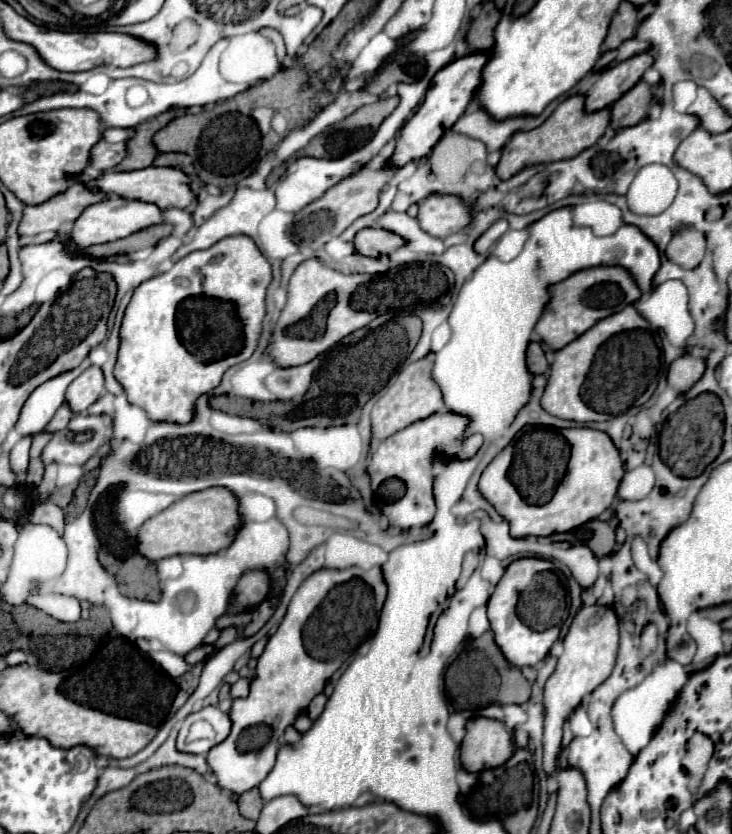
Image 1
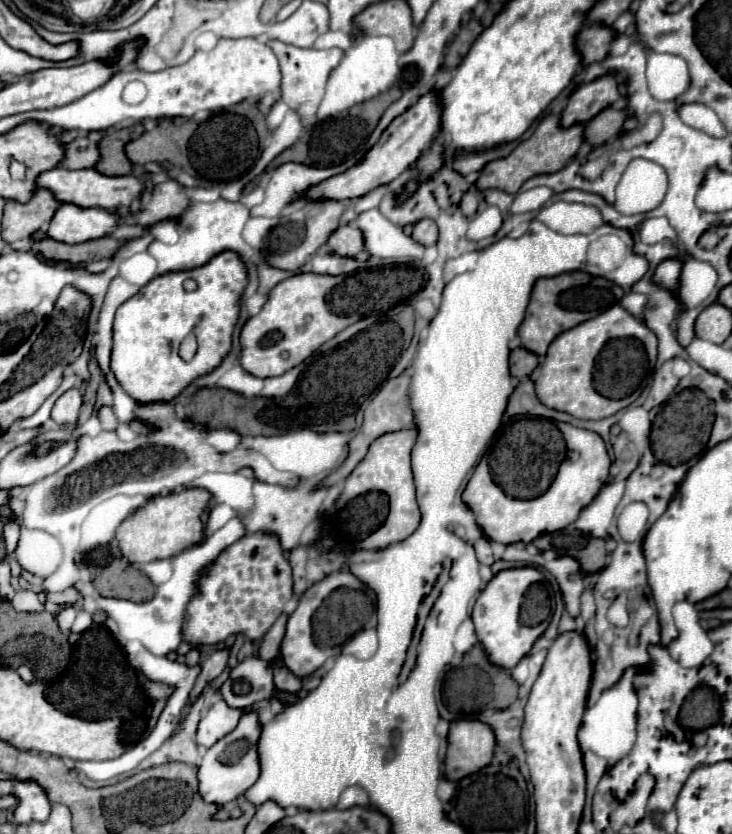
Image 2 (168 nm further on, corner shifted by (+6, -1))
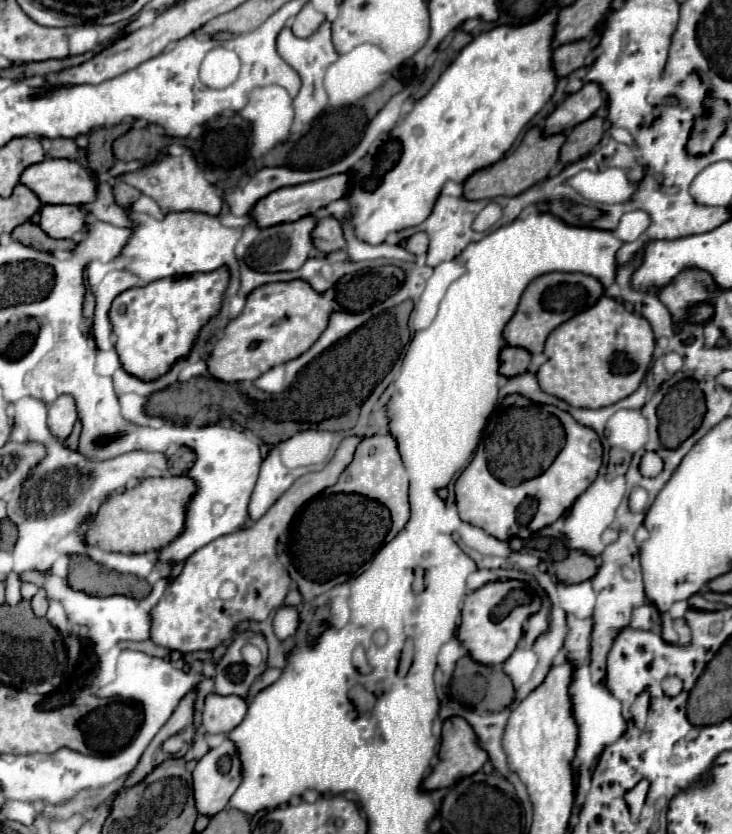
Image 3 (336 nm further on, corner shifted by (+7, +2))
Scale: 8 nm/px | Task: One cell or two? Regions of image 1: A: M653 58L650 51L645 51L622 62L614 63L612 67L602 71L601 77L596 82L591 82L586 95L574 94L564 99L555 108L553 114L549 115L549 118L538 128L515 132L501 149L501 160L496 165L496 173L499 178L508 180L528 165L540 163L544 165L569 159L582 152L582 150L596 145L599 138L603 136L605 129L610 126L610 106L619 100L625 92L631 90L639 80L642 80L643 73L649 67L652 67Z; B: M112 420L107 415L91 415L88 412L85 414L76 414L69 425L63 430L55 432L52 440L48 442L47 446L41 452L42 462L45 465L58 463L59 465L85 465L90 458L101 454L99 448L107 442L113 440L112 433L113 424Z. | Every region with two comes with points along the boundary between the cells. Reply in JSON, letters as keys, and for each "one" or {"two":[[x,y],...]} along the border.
{"A":{"two":[[586,95],[584,108],[587,111],[594,111],[605,106],[609,107]]},"B":"one"}

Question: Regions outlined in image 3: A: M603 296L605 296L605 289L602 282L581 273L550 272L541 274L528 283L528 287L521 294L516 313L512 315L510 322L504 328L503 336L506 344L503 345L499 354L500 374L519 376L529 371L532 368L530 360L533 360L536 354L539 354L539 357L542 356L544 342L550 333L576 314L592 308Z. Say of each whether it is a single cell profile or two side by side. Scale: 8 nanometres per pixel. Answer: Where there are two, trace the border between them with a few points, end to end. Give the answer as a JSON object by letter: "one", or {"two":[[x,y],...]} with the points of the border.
{"A":{"two":[[506,344],[523,347],[532,357]]}}

